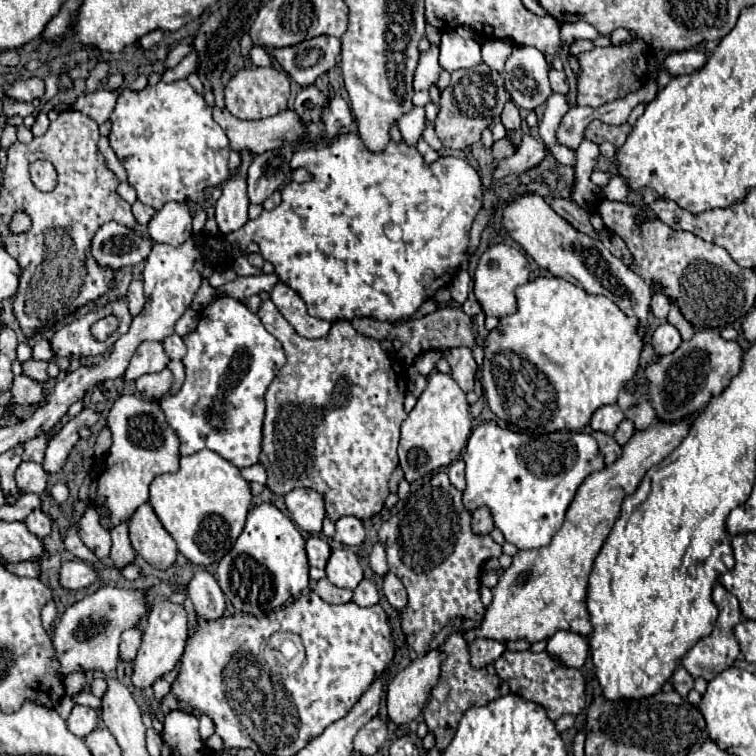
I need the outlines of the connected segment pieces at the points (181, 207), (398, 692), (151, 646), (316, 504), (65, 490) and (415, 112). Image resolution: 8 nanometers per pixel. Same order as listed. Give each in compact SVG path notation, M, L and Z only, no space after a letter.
M167 202L149 222L149 236L155 242L179 246L193 234L193 212L187 202Z
M431 650L391 680L387 686L387 716L393 724L403 726L421 714L431 688L437 684L441 660L443 654Z
M159 600L151 606L151 614L147 618L147 626L143 630L143 642L139 646L139 652L133 660L133 672L131 672L131 682L135 688L151 688L155 684L155 680L159 680L161 676L165 676L167 672L171 672L185 648L185 640L187 640L187 612L181 604L173 604L169 600Z
M295 488L285 496L285 506L289 508L295 524L301 530L309 534L321 532L325 506L323 506L323 496L319 492L307 488Z
M59 480L59 482L49 490L49 494L61 504L61 502L65 502L65 500L69 498L69 486L67 486L63 480Z
M413 106L411 112L403 114L403 118L399 118L399 130L401 130L403 140L407 144L415 146L419 136L421 136L421 132L423 132L423 128L425 128L425 122L427 122L427 118L425 118L425 110L423 108Z

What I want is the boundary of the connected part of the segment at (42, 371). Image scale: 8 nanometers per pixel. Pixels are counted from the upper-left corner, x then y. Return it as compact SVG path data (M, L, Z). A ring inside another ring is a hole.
M29 358L27 362L23 362L23 374L35 378L35 380L43 380L47 382L47 362L41 362L41 360L33 360Z

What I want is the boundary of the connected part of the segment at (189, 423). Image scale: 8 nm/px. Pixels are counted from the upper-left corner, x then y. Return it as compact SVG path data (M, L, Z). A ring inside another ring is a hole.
M219 296L213 304L201 310L197 328L191 334L183 336L183 342L187 346L187 354L183 358L187 372L185 382L177 394L167 396L159 402L167 416L167 422L171 424L171 428L175 428L181 440L181 456L211 450L239 468L257 464L261 454L261 426L265 418L263 396L277 370L285 364L285 354L279 340L265 330L259 316L253 314L243 302L229 296Z

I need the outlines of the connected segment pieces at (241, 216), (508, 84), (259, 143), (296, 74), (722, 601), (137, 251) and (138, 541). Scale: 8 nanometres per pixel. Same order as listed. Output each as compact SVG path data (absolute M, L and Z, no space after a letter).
M233 174L223 184L221 198L217 200L217 206L215 206L219 230L223 234L239 230L249 220L247 206L249 206L249 202L247 202L247 182L239 174Z
M513 46L513 54L505 64L505 88L521 110L535 110L549 96L549 62L543 52L531 46Z
M213 108L213 118L223 122L223 130L229 136L231 150L235 152L251 152L263 154L267 150L279 148L285 142L293 142L301 132L307 130L297 120L293 110L279 112L277 116L263 118L263 120L239 120L231 116L225 108Z
M319 36L297 46L275 50L275 58L281 68L299 86L311 86L321 74L331 72L337 66L339 54L341 40L335 36Z
M717 584L717 586L713 588L713 602L715 602L715 606L717 606L717 610L719 610L719 618L717 618L717 622L715 622L715 628L713 628L711 636L701 638L701 640L687 652L687 656L681 660L681 662L683 662L683 668L685 668L693 678L705 678L707 682L711 682L711 678L715 678L715 676L719 676L723 670L727 670L727 668L737 660L737 656L739 656L739 644L737 644L737 640L735 640L735 636L733 636L733 628L741 622L739 602L737 602L737 598L735 598L731 592L727 592L721 584Z
M117 222L103 224L91 240L91 256L101 268L119 270L147 260L153 240L143 236L139 228L129 228Z
M149 502L141 504L129 520L129 538L139 556L151 566L165 570L175 562L177 544L159 522Z

